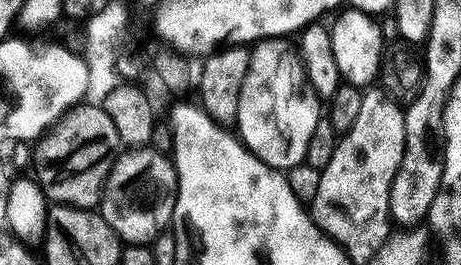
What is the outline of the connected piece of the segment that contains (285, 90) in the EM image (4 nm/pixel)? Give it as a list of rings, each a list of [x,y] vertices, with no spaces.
[[[267,37],[249,49],[247,79],[243,79],[243,87],[239,91],[239,111],[235,126],[239,140],[245,148],[271,168],[282,171],[304,162],[307,143],[311,139],[311,134],[315,132],[315,123],[323,119],[322,102],[307,79],[298,46],[294,42],[292,45],[291,42],[292,40],[283,37]]]

